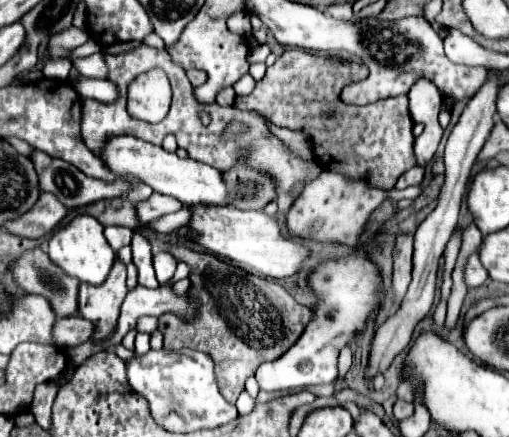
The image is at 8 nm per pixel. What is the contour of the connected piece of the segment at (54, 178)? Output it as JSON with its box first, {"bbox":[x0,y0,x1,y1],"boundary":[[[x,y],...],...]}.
{"bbox":[32,151,124,209],"boundary":[[[34,151],[32,161],[34,161],[34,167],[38,171],[40,189],[54,193],[60,199],[60,203],[64,203],[68,209],[88,205],[88,203],[96,203],[100,199],[114,199],[124,191],[124,183],[106,183],[106,181],[100,181],[100,179],[92,179],[92,177],[84,175],[80,169],[76,169],[74,165],[64,163],[62,159],[50,157],[42,151]]]}

